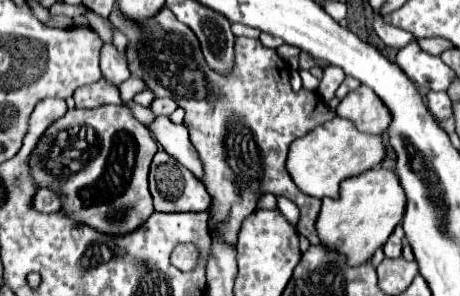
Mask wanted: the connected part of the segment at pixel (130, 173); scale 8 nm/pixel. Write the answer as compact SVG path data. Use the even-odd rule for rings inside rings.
M101 105L95 109L75 107L75 109L69 109L61 119L53 121L47 127L47 131L41 135L35 149L31 151L29 169L31 169L31 179L35 181L35 187L47 187L47 189L59 193L59 197L61 197L59 211L67 213L67 217L71 221L83 223L83 225L87 225L99 233L107 233L107 235L127 235L127 233L133 233L135 229L139 229L155 211L153 199L151 199L151 193L147 187L147 173L149 173L149 165L151 165L151 159L155 153L157 153L155 139L151 137L149 129L133 117L133 113L131 113L131 109L127 109L127 105ZM59 131L69 131L69 153L59 155L61 175L53 177L45 169L43 155L49 151L49 147L55 141Z

